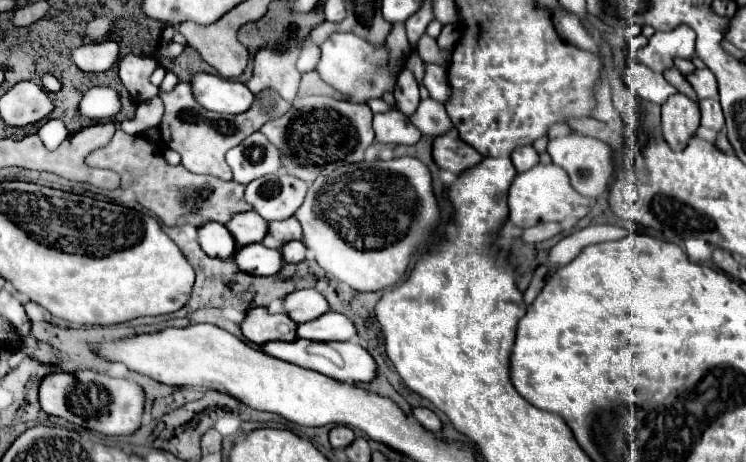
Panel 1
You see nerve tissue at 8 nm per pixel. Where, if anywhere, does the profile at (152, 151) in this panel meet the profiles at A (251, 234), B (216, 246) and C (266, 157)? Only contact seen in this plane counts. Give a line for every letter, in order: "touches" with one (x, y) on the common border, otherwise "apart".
A: touches (238, 212)
B: touches (211, 221)
C: touches (239, 181)

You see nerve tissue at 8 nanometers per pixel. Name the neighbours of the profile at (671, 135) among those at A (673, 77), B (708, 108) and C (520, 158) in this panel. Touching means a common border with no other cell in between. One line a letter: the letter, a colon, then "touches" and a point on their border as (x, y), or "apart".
A: touches (688, 95)
B: touches (699, 110)
C: apart

